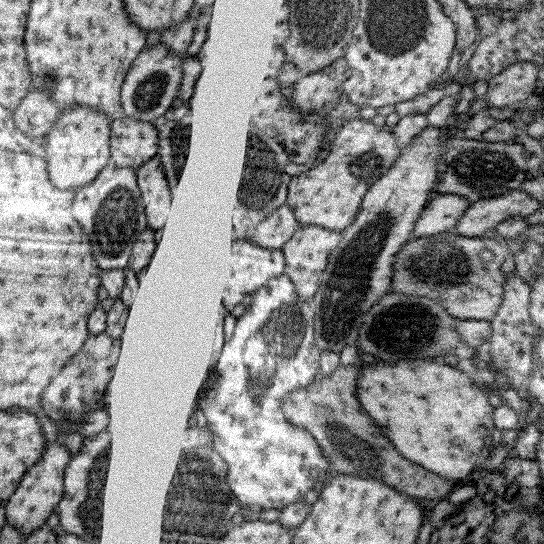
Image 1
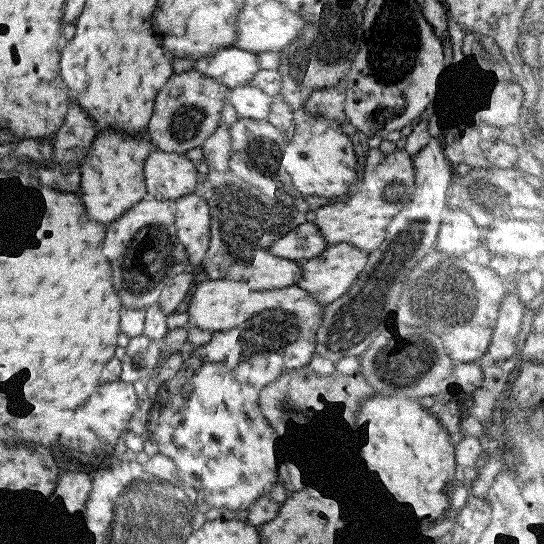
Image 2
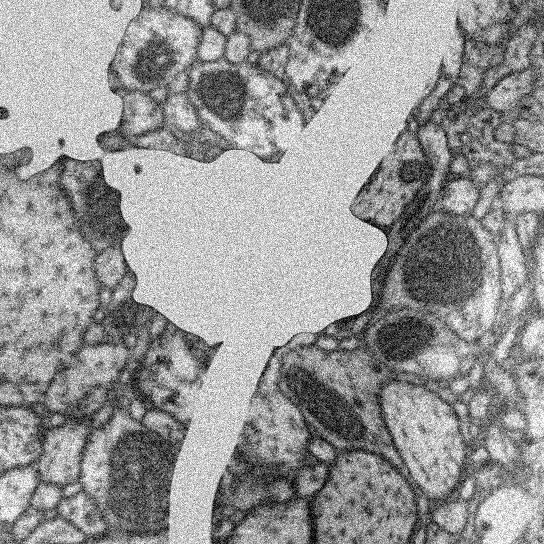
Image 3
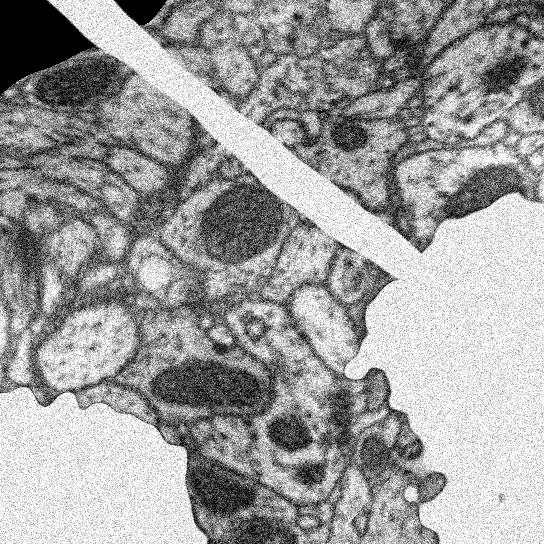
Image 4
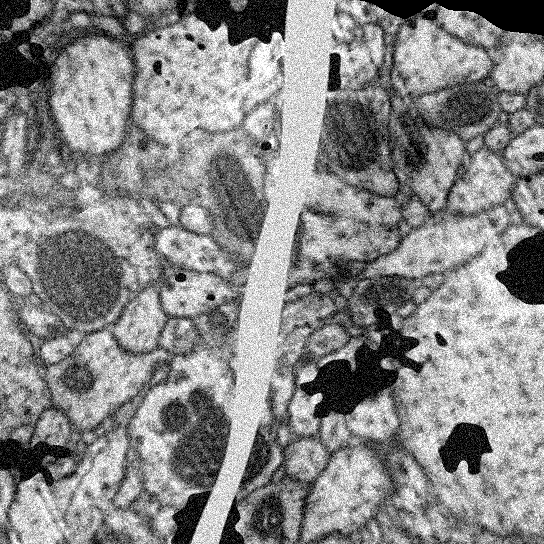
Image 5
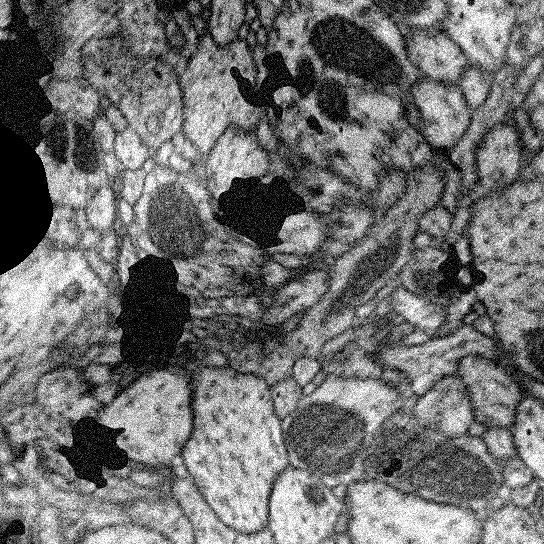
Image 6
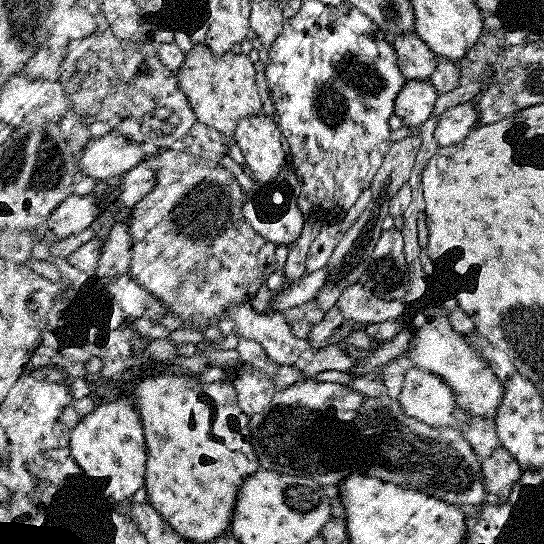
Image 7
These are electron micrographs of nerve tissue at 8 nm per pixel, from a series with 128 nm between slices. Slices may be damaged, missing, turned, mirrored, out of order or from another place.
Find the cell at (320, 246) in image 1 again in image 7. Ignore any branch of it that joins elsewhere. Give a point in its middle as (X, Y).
(259, 139)

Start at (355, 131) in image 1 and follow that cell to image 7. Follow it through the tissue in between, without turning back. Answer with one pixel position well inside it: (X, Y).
(221, 88)

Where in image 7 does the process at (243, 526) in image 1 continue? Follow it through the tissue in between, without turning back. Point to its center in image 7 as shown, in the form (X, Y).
(274, 516)

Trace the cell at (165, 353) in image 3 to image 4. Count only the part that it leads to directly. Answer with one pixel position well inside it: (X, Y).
(298, 456)

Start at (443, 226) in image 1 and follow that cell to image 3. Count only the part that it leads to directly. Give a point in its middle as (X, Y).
(459, 197)

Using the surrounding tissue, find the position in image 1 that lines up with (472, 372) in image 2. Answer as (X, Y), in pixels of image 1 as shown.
(490, 331)

